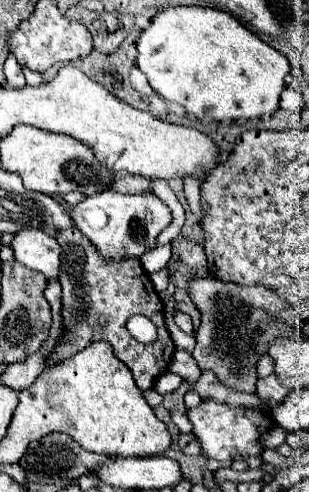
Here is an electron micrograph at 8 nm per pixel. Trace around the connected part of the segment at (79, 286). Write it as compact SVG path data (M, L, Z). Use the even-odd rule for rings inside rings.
M76 227L58 231L56 237L62 248L62 315L66 321L66 331L70 331L70 345L54 357L56 361L62 361L86 345L102 339L108 341L114 347L114 353L120 361L128 365L132 371L136 385L146 391L154 385L154 381L166 371L170 357L174 353L174 343L170 339L170 333L164 325L164 305L158 297L158 293L150 287L148 275L140 265L140 259L126 257L124 261L110 261L104 259L98 249ZM132 315L144 315L150 317L150 321L158 329L158 339L154 343L138 343L132 339L132 335L126 329L126 321Z

